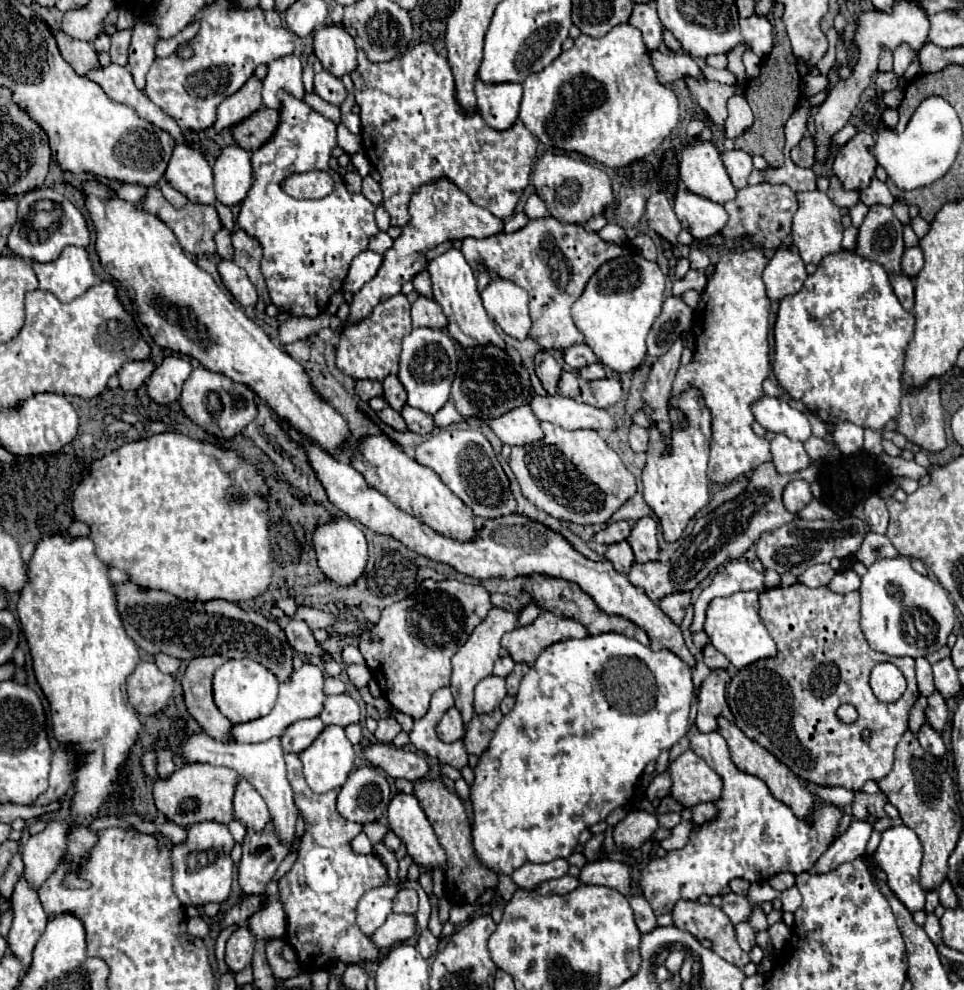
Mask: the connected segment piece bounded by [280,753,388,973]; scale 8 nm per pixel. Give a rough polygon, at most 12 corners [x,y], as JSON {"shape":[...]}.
{"shape":[[286,755],[306,831],[280,879],[284,941],[300,971],[378,961],[356,899],[388,883],[338,789],[308,787]]}

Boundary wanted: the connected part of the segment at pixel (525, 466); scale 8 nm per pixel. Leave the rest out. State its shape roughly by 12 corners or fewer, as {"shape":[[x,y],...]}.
{"shape":[[542,423],[512,447],[524,497],[560,521],[606,523],[634,475],[594,429]]}

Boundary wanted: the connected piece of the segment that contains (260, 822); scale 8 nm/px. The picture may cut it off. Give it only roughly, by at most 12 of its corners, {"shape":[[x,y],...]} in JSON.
{"shape":[[246,779],[236,783],[234,817],[264,829],[270,813]]}

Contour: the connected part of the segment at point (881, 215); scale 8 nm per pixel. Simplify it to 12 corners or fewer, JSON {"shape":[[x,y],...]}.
{"shape":[[872,205],[854,253],[902,273],[902,223]]}

